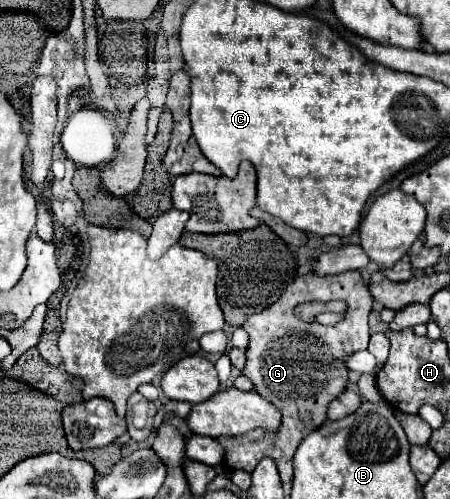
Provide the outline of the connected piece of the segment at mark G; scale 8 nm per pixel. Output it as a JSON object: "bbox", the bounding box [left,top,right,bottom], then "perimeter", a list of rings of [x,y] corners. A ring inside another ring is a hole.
{"bbox":[217,271,373,483],"perimeter":[[[347,271],[347,273],[339,273],[339,275],[317,275],[317,273],[307,273],[303,277],[297,277],[285,291],[283,295],[269,305],[267,309],[263,309],[261,313],[255,313],[251,317],[247,317],[247,321],[243,323],[243,329],[249,333],[249,347],[247,347],[247,361],[243,367],[243,375],[247,379],[253,381],[255,391],[259,395],[263,395],[269,403],[273,403],[283,419],[279,429],[267,431],[267,429],[253,429],[249,435],[243,433],[239,437],[227,437],[221,435],[217,441],[221,441],[221,445],[225,447],[225,465],[231,469],[243,469],[243,471],[253,471],[255,465],[263,459],[263,457],[273,457],[281,475],[283,483],[291,483],[293,479],[293,455],[299,447],[299,443],[315,429],[319,429],[325,421],[327,421],[327,407],[329,403],[347,387],[347,365],[345,365],[345,357],[367,349],[369,343],[369,327],[367,327],[367,317],[371,313],[371,305],[373,305],[373,297],[369,295],[369,289],[361,277],[359,271]],[[333,299],[341,299],[347,303],[347,311],[345,317],[333,325],[321,325],[317,321],[313,323],[305,323],[301,319],[295,317],[295,307],[301,305],[303,301],[333,301]]]}

